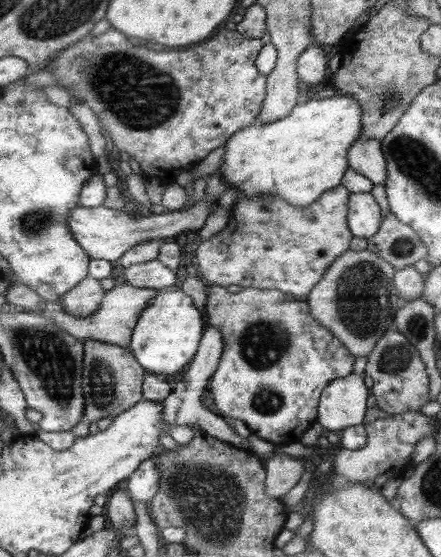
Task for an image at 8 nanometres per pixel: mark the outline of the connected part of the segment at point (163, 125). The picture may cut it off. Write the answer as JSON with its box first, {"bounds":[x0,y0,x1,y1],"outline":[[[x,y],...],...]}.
{"bounds":[44,27,266,185],"outline":[[[115,27],[109,28],[109,30],[99,35],[87,35],[79,41],[75,41],[73,46],[65,47],[61,49],[57,55],[53,55],[49,59],[48,64],[44,66],[44,72],[49,72],[56,79],[56,86],[64,88],[65,91],[71,94],[71,97],[76,98],[81,103],[85,102],[86,106],[89,106],[93,110],[93,114],[99,120],[100,127],[103,132],[111,137],[113,145],[117,147],[120,152],[129,154],[130,158],[137,160],[140,164],[140,168],[144,175],[155,176],[161,180],[162,183],[167,185],[171,182],[176,182],[175,178],[181,174],[181,172],[189,172],[196,165],[204,159],[209,153],[215,149],[224,146],[229,138],[238,132],[241,128],[251,126],[257,116],[262,112],[263,104],[266,98],[266,77],[258,72],[256,66],[256,58],[264,45],[261,39],[248,39],[241,36],[239,32],[231,32],[231,30],[221,30],[215,34],[215,38],[205,39],[205,42],[201,41],[199,46],[193,46],[189,50],[171,50],[171,52],[157,52],[157,50],[151,50],[151,48],[143,48],[143,46],[133,46],[127,36],[123,32],[115,29]]]}

